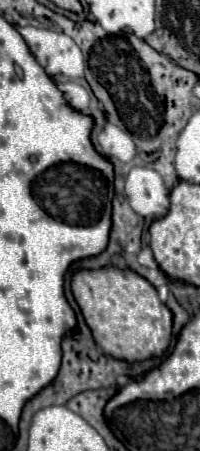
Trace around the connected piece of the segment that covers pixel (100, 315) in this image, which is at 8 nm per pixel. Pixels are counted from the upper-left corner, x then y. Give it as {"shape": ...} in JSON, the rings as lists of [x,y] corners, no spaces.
{"shape":[[[113,265],[95,269],[95,271],[79,271],[73,275],[71,291],[73,291],[77,305],[81,307],[85,323],[89,325],[97,345],[101,345],[101,349],[107,355],[133,363],[133,361],[145,361],[151,357],[161,357],[167,351],[167,347],[171,345],[171,327],[173,327],[171,315],[167,313],[165,305],[159,301],[155,287],[147,279],[137,275],[135,271],[131,271],[131,269],[123,271]]]}

